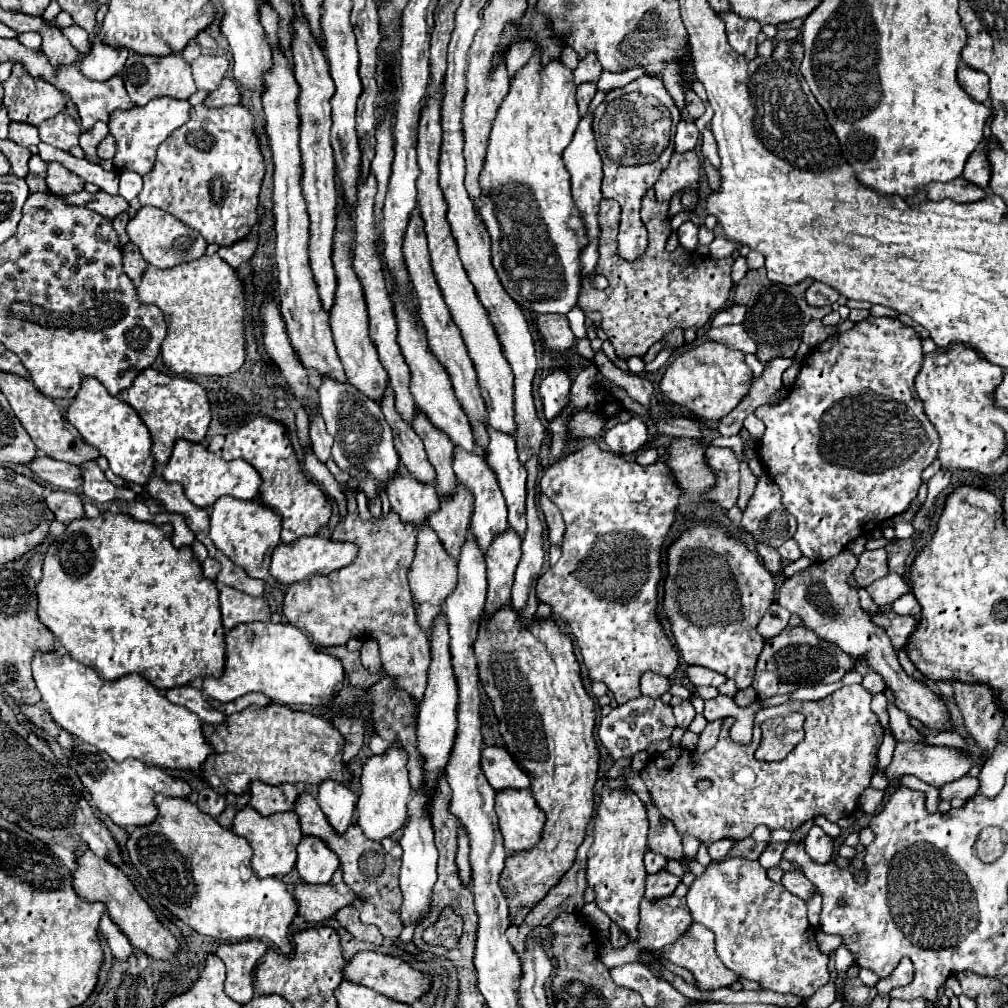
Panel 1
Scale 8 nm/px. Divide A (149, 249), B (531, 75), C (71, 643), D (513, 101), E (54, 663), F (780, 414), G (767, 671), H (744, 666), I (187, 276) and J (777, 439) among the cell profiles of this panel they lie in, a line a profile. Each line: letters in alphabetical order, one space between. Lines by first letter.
A
B D
C
E
F J
G
H
I

